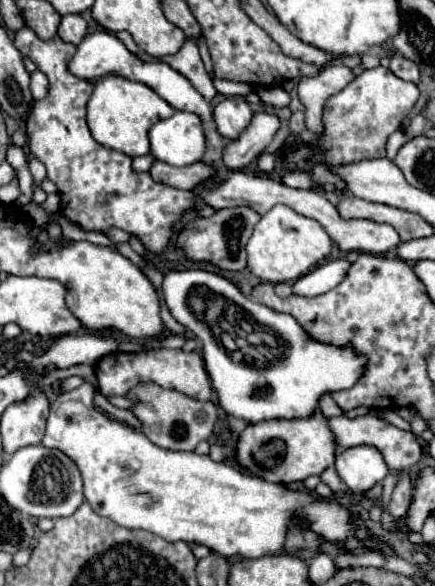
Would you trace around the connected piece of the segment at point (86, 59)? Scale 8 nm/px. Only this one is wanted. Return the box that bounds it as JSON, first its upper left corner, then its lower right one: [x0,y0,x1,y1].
[68,31,212,121]

